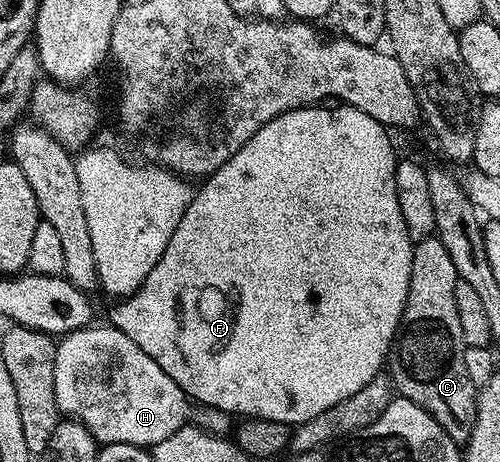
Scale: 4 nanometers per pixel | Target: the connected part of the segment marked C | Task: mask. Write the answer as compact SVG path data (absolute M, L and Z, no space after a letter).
M423 238L413 245L410 288L400 317L399 333L393 338L392 349L386 359L386 370L399 397L409 398L414 404L418 404L430 416L434 416L434 420L438 420L440 427L456 443L464 444L474 428L478 387L466 373L462 324L458 324L458 304L454 300L457 281L454 260L450 260L450 252L446 252L440 238Z

